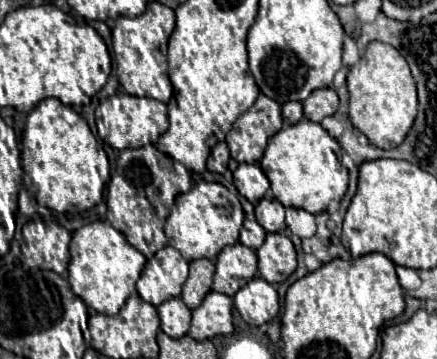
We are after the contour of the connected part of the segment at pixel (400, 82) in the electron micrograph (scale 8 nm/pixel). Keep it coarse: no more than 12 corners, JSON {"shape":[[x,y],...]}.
{"shape":[[371,42],[347,74],[349,118],[381,150],[417,116],[405,58]]}

